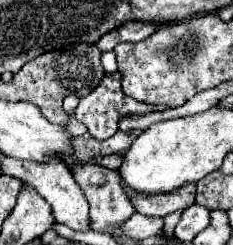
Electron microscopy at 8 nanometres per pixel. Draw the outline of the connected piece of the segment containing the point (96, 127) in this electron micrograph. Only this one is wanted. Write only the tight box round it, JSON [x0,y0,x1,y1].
[74,72,150,140]

